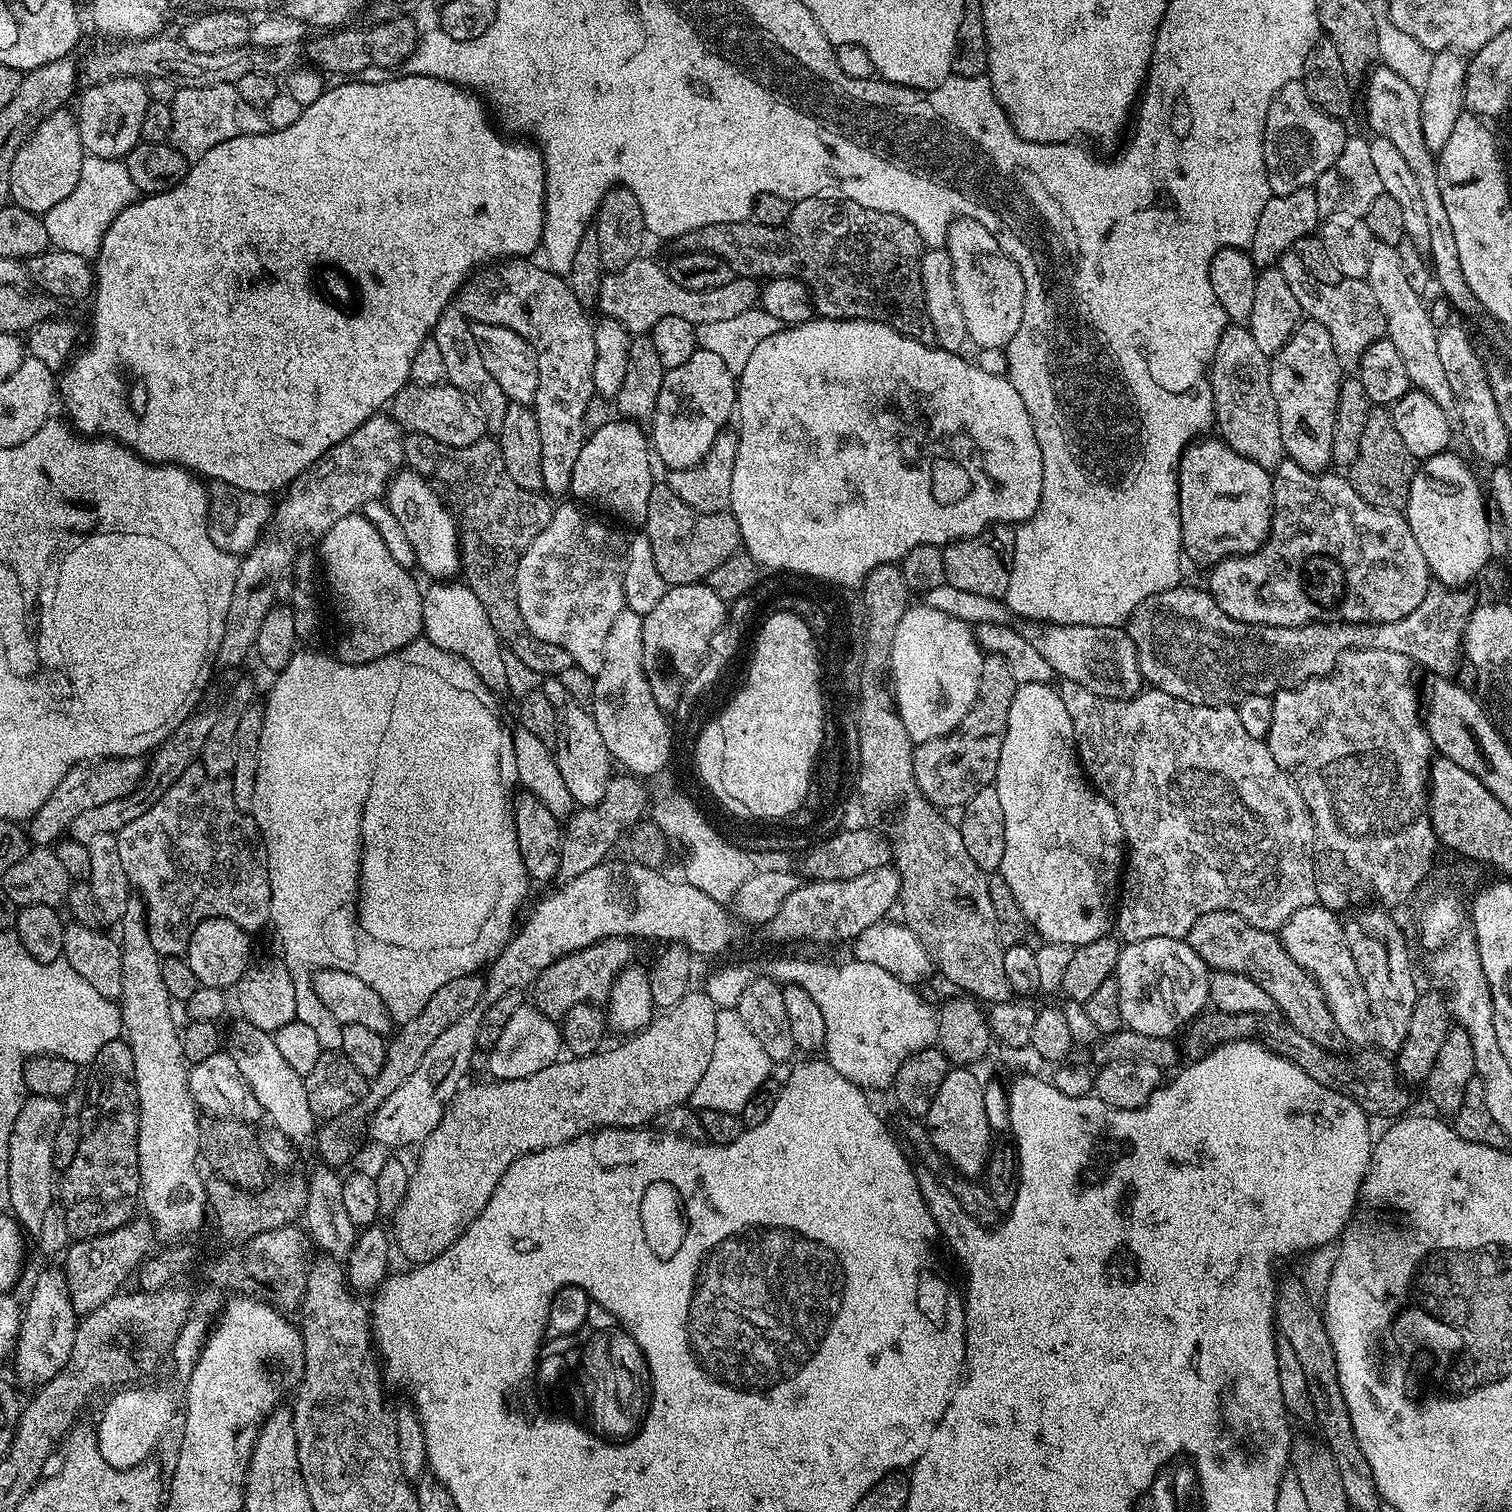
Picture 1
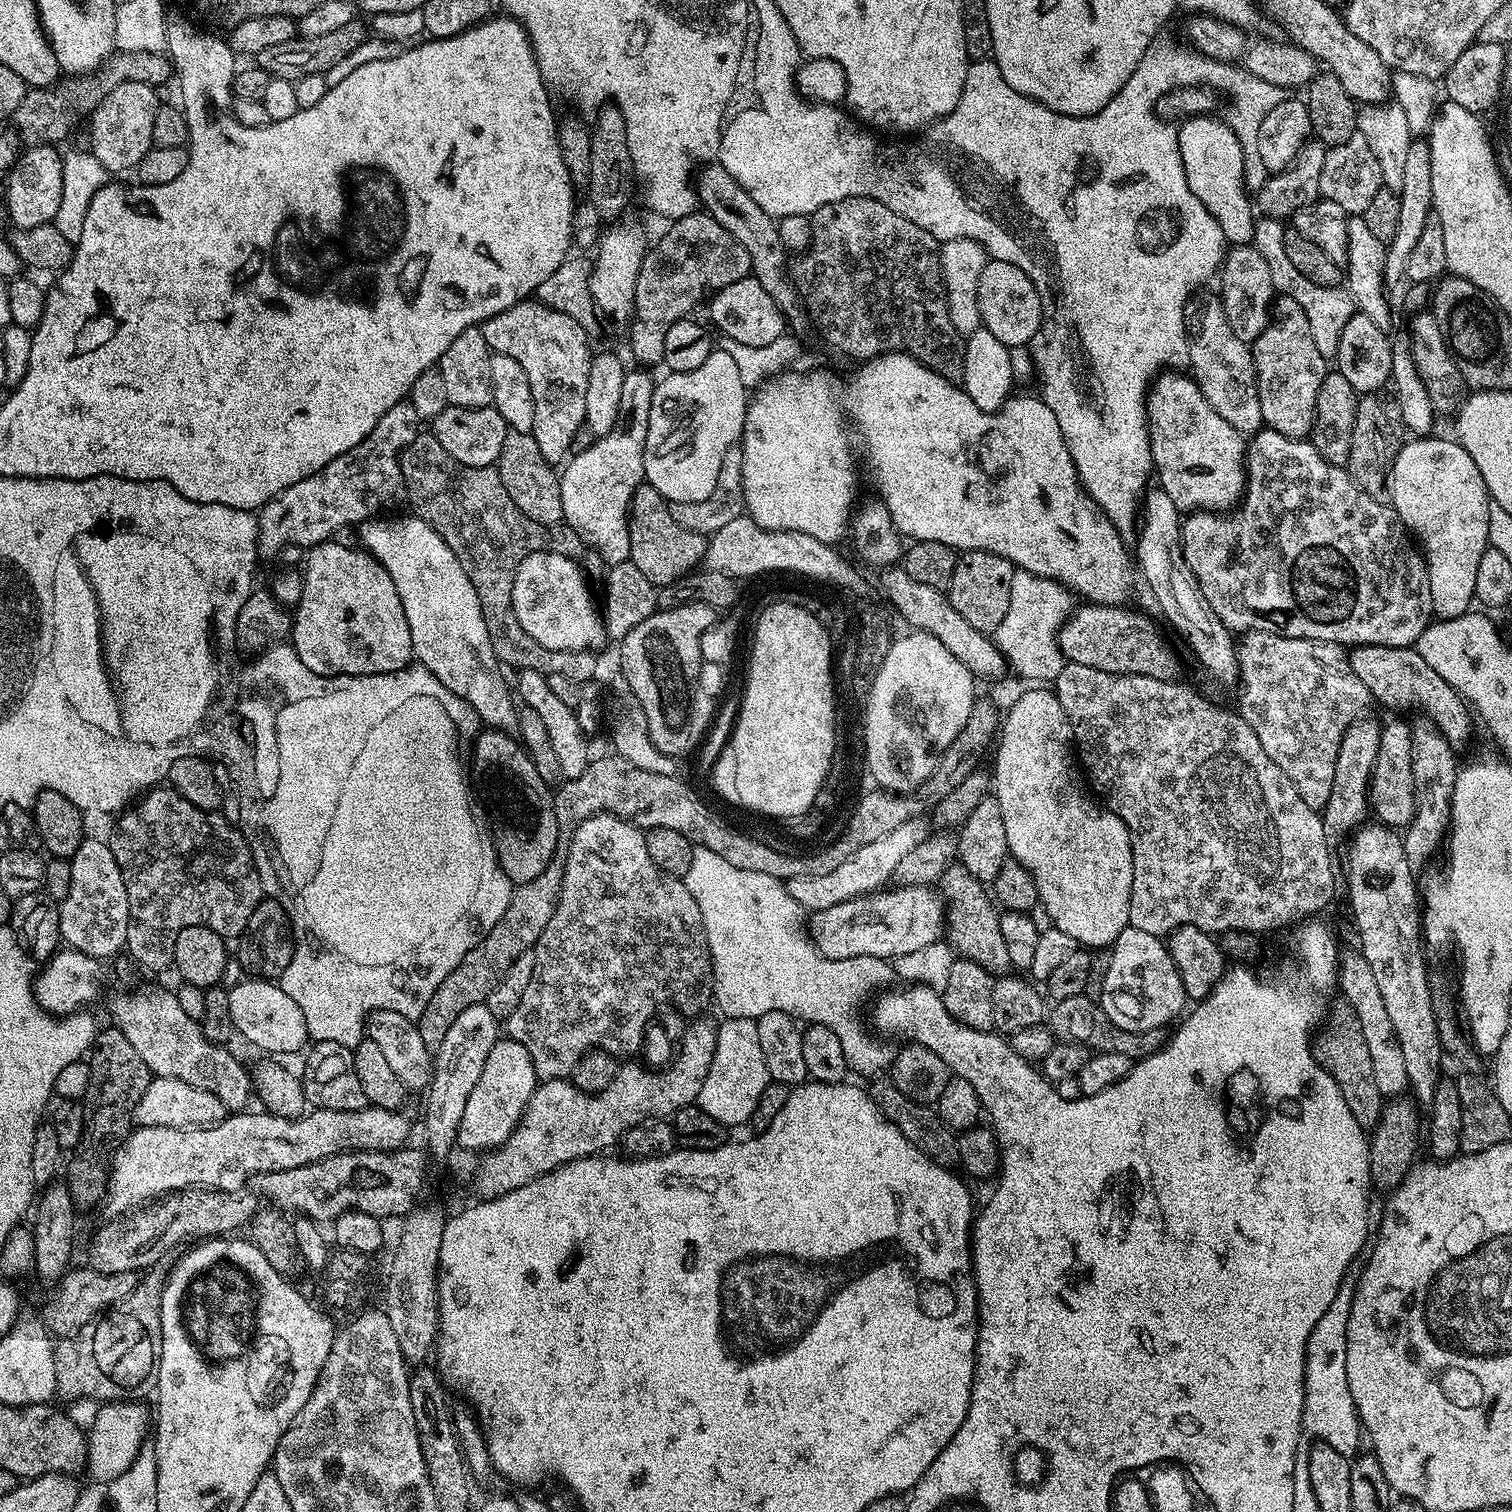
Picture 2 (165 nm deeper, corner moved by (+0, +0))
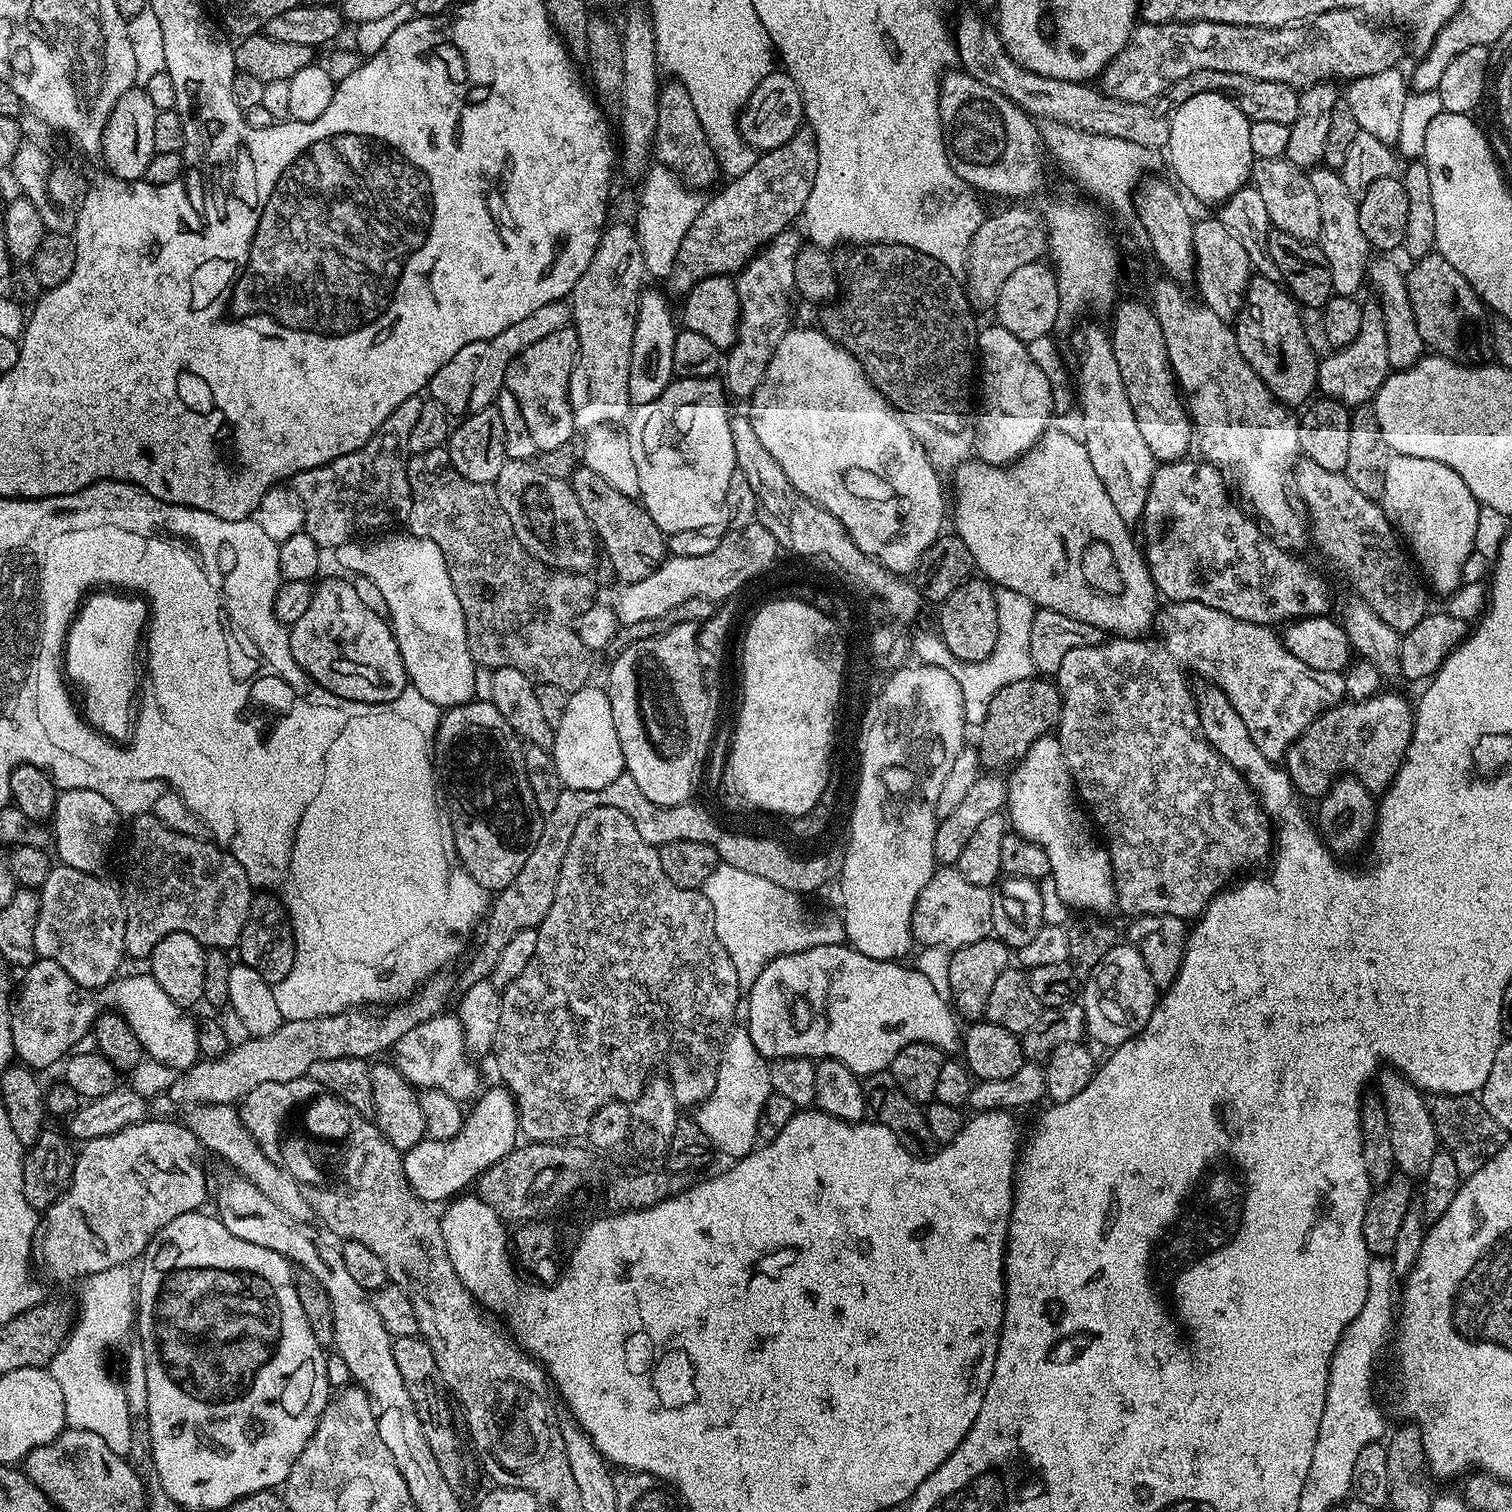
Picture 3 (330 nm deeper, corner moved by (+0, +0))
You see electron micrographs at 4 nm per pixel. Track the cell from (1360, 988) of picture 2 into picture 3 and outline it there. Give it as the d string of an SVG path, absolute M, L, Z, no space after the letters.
M1396 1070L1384 1071L1378 1076L1378 1081L1380 1080L1378 1095L1384 1102L1386 1122L1390 1122L1390 1147L1394 1150L1396 1167L1405 1177L1423 1178L1438 1150L1438 1137L1432 1113L1420 1090L1413 1087L1406 1077L1401 1076Z

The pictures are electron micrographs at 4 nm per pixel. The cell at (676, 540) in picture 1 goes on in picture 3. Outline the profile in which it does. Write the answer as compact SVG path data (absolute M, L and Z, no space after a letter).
M577 467L570 479L574 494L578 494L586 518L592 523L592 531L602 545L606 563L611 566L615 579L621 585L636 583L658 570L666 559L666 536L650 518L643 504L633 497L623 496L610 482L598 478L590 469Z

